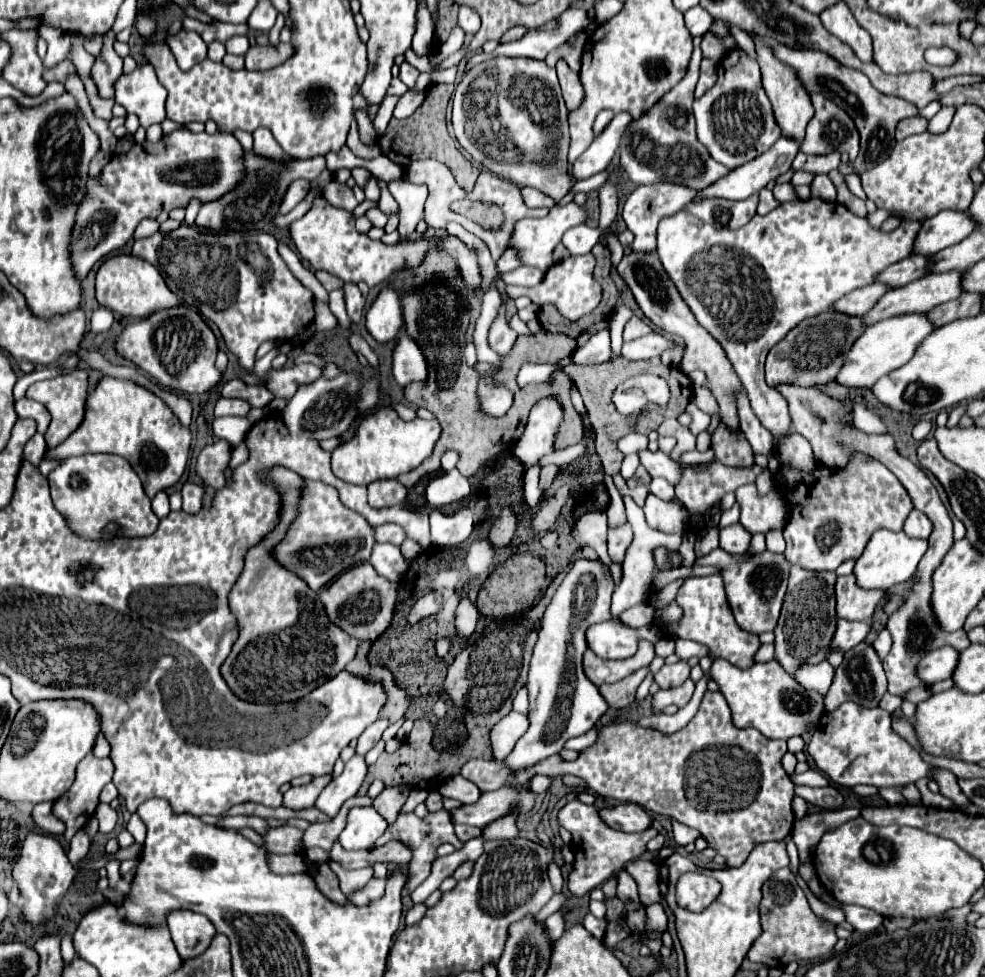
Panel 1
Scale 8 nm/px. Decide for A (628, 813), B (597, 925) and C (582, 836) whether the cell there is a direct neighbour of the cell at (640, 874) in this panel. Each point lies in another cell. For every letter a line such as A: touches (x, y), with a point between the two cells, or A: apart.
A: apart
B: apart
C: touches (631, 860)

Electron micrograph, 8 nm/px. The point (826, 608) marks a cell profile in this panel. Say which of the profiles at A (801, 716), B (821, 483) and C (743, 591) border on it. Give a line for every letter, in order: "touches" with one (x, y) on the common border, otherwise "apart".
A: touches (782, 666)
B: touches (813, 570)
C: touches (783, 598)

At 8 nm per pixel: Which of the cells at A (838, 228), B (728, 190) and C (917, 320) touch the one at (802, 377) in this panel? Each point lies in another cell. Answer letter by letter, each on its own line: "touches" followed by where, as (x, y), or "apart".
A: touches (782, 339)
B: apart
C: touches (847, 351)

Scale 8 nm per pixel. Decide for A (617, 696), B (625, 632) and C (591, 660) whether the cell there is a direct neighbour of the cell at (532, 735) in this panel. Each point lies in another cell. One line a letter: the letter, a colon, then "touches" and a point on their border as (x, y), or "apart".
A: touches (603, 697)
B: touches (591, 626)
C: touches (584, 671)

